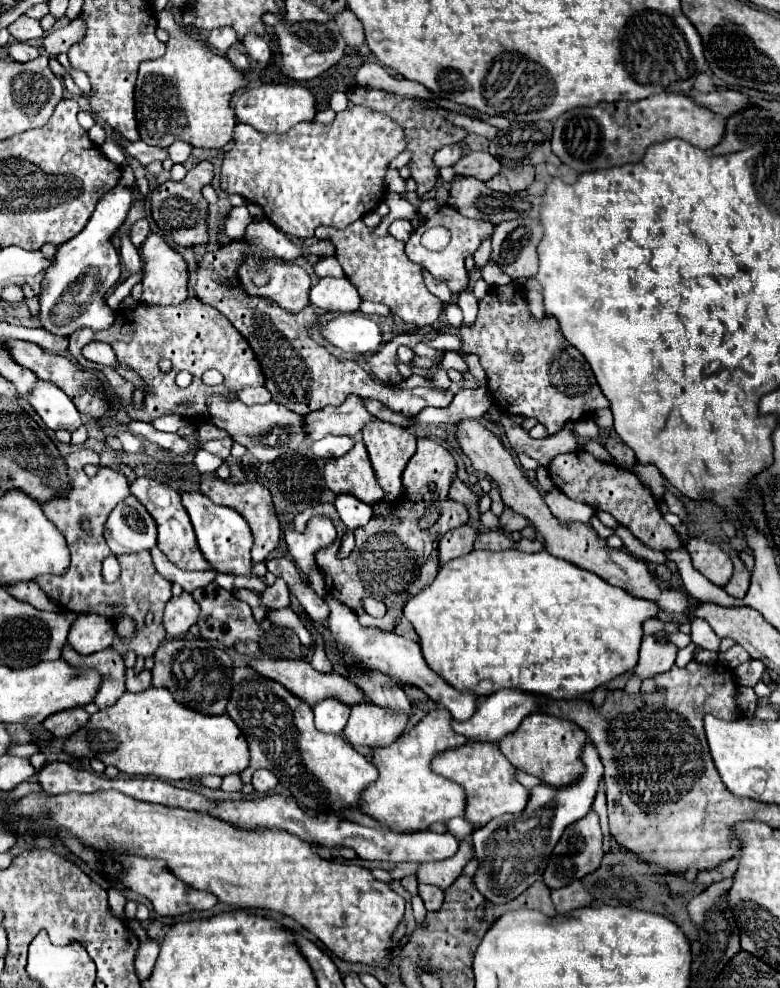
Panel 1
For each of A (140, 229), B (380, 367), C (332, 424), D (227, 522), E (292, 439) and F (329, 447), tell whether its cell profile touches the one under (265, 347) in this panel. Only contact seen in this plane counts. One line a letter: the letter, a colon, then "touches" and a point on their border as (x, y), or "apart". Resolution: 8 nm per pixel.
A: apart
B: touches (377, 379)
C: touches (332, 405)
D: apart
E: touches (287, 408)
F: apart

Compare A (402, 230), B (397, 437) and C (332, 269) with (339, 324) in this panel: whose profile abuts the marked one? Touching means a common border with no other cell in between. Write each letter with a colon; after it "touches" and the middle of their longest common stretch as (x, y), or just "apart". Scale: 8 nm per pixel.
A: apart
B: apart
C: apart

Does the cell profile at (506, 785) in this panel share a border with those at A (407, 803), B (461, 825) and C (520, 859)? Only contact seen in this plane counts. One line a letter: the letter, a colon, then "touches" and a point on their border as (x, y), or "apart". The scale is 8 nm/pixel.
A: touches (448, 778)
B: touches (470, 821)
C: touches (508, 813)

